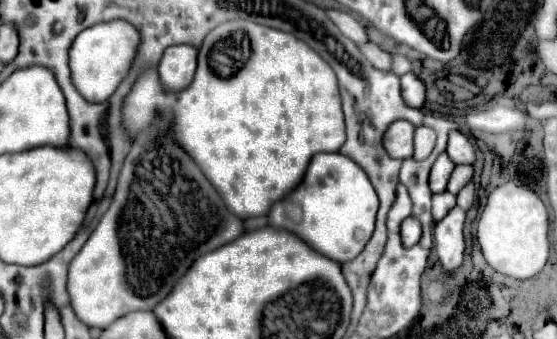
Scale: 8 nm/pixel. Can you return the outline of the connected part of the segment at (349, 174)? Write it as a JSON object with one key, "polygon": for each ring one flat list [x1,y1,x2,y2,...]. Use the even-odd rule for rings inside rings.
{"polygon":[[341,152,315,154,301,186,293,196,295,206,291,198,281,200,277,202,277,206,273,206,273,210,269,212,271,226,293,230,299,238,305,238,305,242,309,242,313,250,341,264,353,260,369,242,375,228,379,198,365,170,351,158,343,156],[293,212,297,212,297,218,293,218]]}

